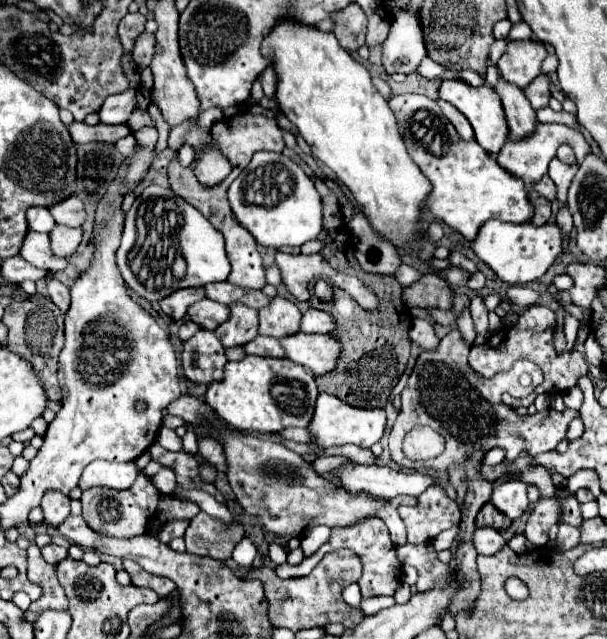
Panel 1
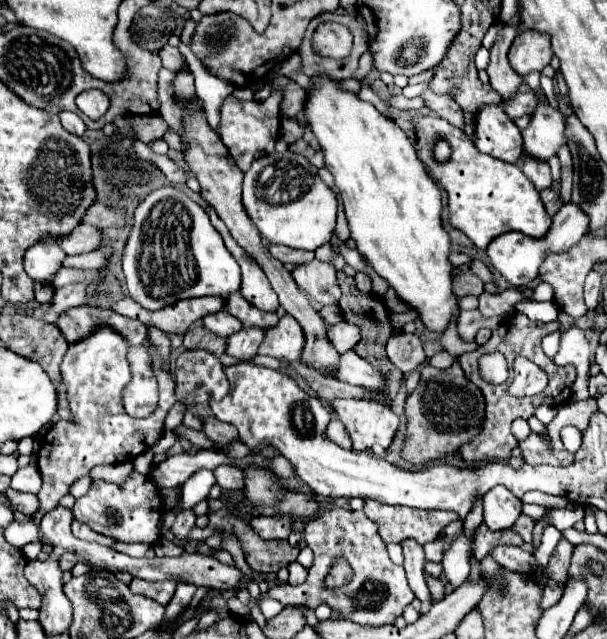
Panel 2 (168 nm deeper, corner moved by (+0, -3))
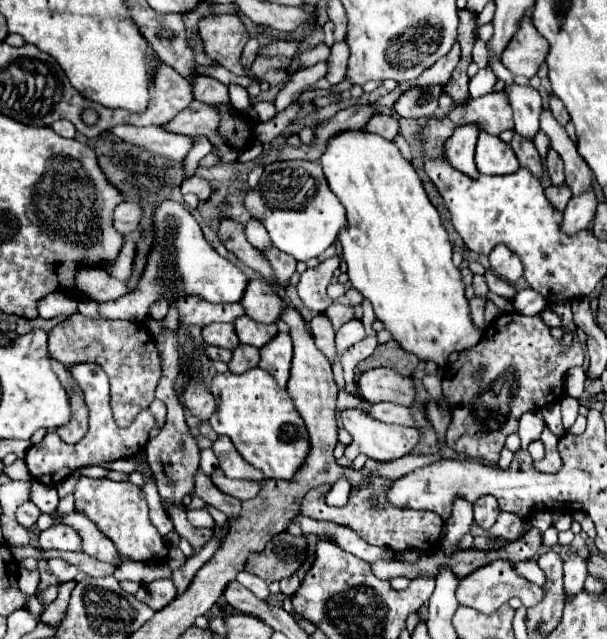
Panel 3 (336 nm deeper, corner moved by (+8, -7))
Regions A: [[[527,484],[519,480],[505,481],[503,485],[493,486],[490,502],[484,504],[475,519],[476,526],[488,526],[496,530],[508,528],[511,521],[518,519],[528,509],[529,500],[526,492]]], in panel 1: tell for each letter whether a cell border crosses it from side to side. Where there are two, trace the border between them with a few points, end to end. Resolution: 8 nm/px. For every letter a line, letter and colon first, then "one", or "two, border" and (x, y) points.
A: two, border (490, 502), (501, 511), (511, 520)

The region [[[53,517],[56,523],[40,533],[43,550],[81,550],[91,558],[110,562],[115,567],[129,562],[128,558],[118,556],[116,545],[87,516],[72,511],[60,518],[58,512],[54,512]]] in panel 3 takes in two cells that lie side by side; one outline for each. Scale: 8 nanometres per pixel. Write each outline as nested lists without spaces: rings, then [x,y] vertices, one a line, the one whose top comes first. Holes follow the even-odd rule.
[[[76,511],[71,514],[58,516],[58,512],[53,513],[53,517],[61,524],[65,524],[76,530],[81,536],[81,551],[85,552],[91,558],[110,562],[115,567],[126,564],[129,559],[118,556],[116,545],[105,537],[92,520]]]
[[[58,521],[40,533],[40,546],[43,550],[81,550],[81,536],[68,525]]]

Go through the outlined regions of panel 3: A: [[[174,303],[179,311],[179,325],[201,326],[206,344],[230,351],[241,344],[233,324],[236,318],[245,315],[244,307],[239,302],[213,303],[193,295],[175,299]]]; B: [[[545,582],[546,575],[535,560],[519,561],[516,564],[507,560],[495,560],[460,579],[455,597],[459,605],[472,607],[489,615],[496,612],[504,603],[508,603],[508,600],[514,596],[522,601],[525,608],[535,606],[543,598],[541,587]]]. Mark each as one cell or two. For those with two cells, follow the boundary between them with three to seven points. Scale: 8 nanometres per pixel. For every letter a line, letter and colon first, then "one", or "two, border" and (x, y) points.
A: two, border (232, 323), (212, 322), (202, 327)
B: two, border (511, 563), (511, 566), (520, 575), (540, 587)

